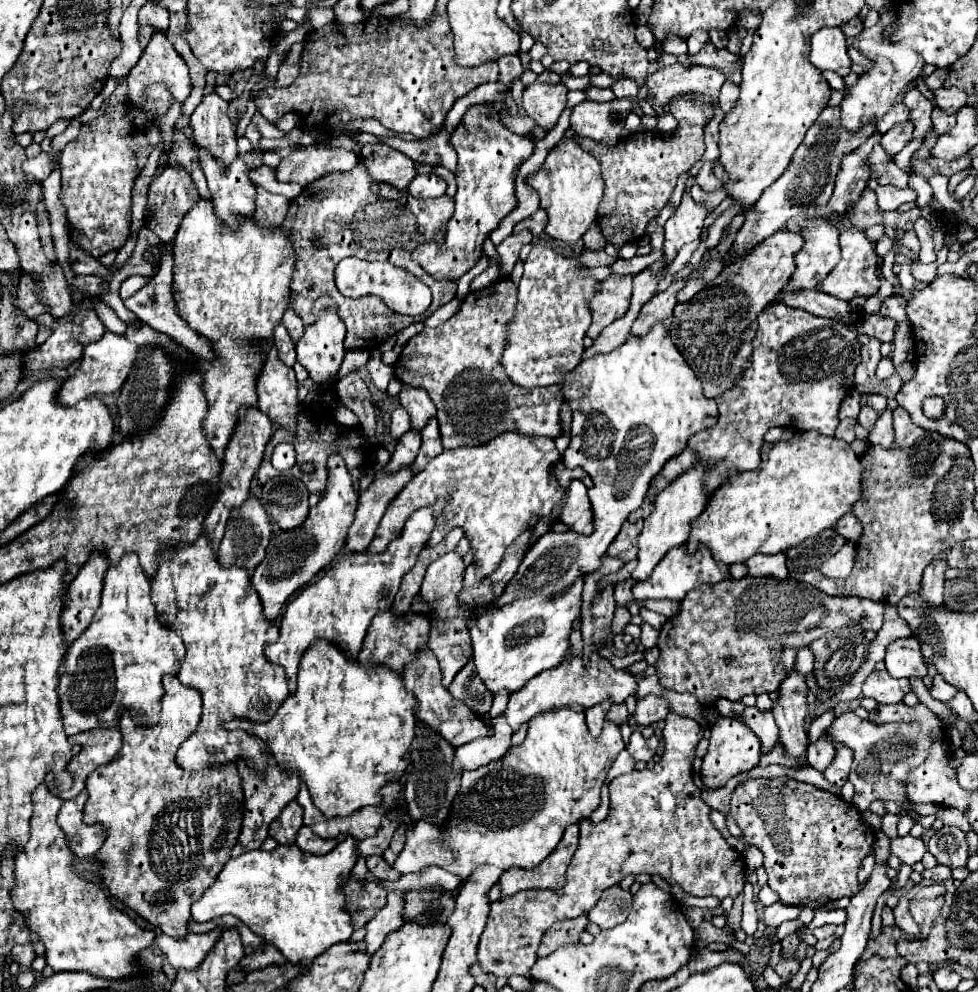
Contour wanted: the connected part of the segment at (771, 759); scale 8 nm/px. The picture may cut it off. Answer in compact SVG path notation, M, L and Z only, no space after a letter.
M777 743L777 745L773 747L773 751L769 753L769 757L761 757L761 761L759 761L761 767L773 765L773 763L775 763L775 765L783 765L783 767L799 767L799 765L807 767L807 761L805 761L805 759L789 759L789 757L785 755L785 749L783 749L781 743Z

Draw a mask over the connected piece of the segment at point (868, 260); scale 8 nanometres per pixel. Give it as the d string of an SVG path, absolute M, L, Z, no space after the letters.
M851 227L841 229L841 243L839 245L841 245L841 261L829 273L829 277L817 285L817 291L833 295L843 301L851 301L853 297L875 295L879 289L879 275L877 275L879 257L875 253L875 245L865 237L863 231L857 231Z

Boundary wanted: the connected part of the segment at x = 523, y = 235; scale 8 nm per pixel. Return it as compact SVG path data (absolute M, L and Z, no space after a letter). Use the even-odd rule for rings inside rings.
M523 229L521 233L513 233L513 235L509 235L509 237L497 247L497 253L499 253L501 261L503 261L499 281L511 277L511 271L513 271L515 263L519 261L519 251L521 251L521 247L527 245L527 243L531 243L531 233L529 233L527 229Z

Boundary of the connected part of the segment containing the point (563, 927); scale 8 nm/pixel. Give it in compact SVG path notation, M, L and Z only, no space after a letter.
M583 915L581 919L563 919L563 921L557 921L557 923L555 923L551 929L547 929L547 933L543 935L537 955L539 955L539 957L545 957L545 955L553 953L557 947L561 947L561 945L565 945L565 943L579 943L581 933L585 931L585 925L587 925L587 923L589 923L587 915Z

